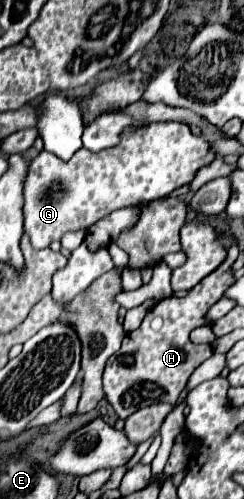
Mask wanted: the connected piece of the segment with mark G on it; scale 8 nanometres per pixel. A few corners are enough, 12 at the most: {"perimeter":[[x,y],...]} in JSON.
{"perimeter":[[182,122],[62,162],[40,152],[24,232],[48,248],[188,186],[216,152]]}

